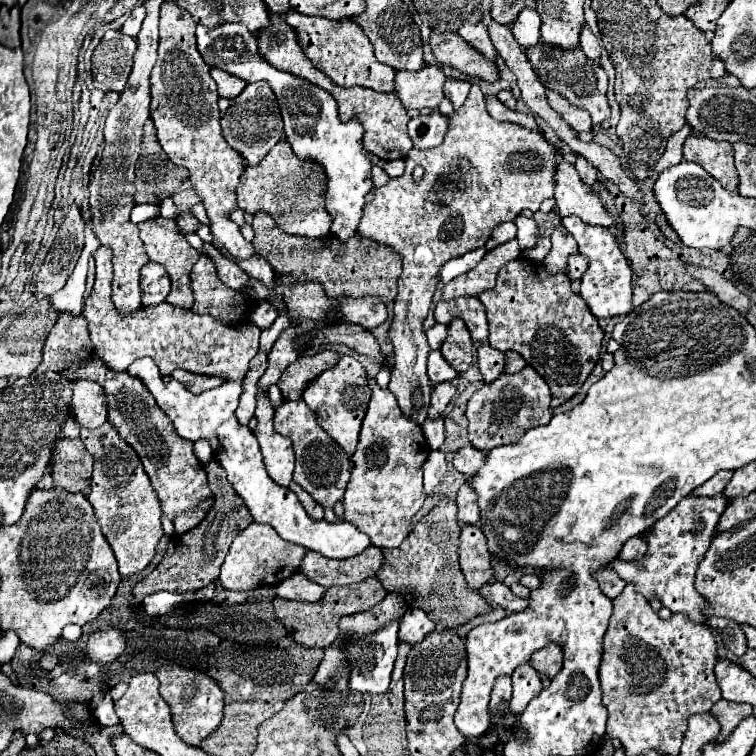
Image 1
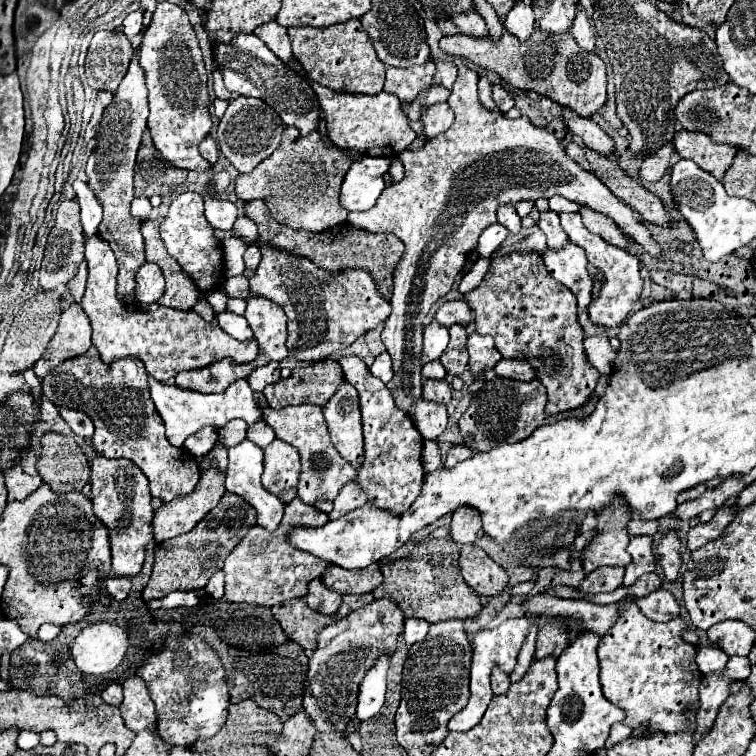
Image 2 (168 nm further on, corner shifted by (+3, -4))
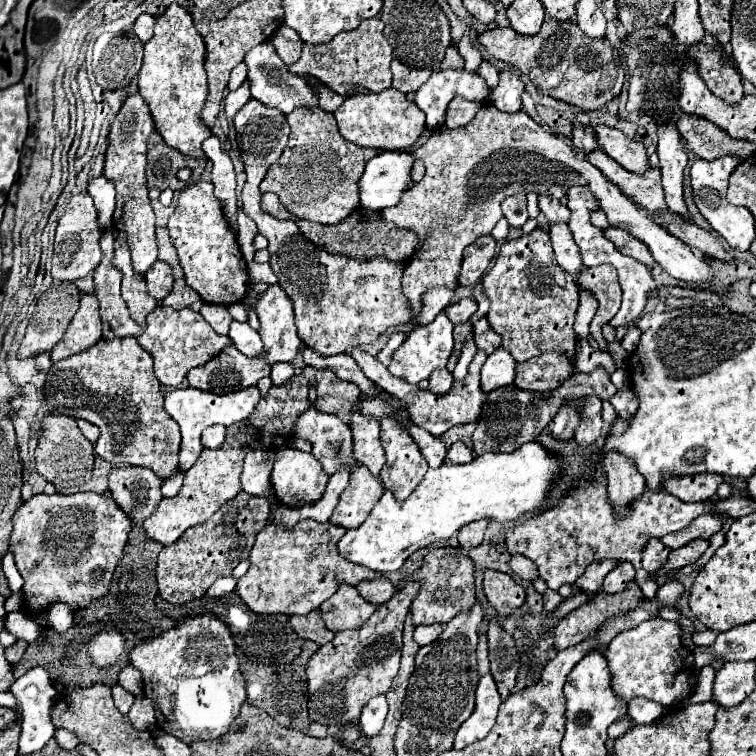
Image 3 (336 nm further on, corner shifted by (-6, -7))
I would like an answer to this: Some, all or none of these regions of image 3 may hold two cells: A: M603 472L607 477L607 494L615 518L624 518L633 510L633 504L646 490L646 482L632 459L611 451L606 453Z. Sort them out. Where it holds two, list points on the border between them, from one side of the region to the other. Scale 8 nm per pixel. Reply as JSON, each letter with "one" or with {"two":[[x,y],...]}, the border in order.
{"A":"one"}

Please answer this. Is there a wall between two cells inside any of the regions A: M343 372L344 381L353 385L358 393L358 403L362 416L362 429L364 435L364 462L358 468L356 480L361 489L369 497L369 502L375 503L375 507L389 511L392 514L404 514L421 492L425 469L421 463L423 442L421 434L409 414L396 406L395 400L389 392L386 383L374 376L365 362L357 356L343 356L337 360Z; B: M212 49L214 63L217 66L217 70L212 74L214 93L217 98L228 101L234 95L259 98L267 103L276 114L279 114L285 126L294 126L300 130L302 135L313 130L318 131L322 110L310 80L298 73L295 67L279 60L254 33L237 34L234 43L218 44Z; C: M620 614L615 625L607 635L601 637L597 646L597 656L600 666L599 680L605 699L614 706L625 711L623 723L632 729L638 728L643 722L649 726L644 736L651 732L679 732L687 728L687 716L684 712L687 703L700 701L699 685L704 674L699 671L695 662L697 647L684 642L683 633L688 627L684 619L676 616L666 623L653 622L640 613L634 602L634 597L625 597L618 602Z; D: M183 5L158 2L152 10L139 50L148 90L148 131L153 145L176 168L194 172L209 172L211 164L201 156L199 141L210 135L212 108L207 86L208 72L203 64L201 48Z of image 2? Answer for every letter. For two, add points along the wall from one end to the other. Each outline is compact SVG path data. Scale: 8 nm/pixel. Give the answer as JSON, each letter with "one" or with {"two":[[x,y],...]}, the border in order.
{"A":"one","B":{"two":[[218,68],[223,83],[234,94]]},"C":"one","D":"one"}

